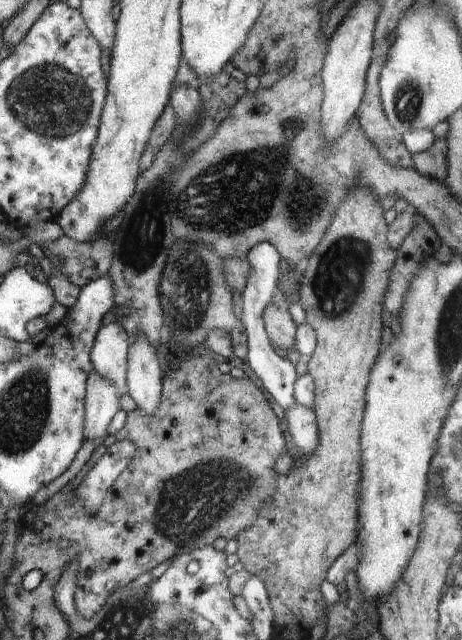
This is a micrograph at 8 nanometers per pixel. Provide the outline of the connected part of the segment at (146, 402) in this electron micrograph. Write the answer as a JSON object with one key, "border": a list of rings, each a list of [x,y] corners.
{"border":[[[140,337],[128,349],[127,391],[146,416],[156,414],[162,398],[163,378],[156,348]]]}

